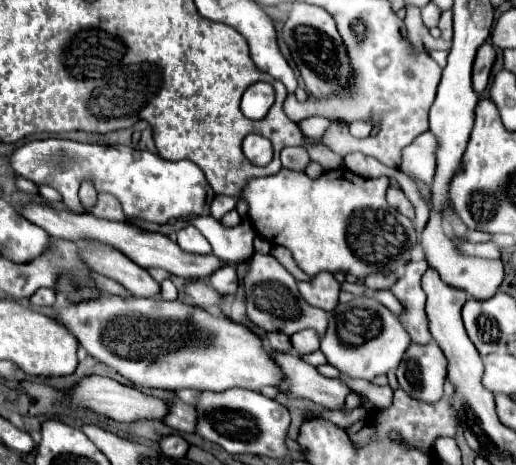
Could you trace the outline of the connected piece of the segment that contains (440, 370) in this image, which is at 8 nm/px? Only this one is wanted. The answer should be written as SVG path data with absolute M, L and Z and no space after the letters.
M437 344L409 346L397 368L399 386L417 400L435 404L443 396L447 378L447 358Z

